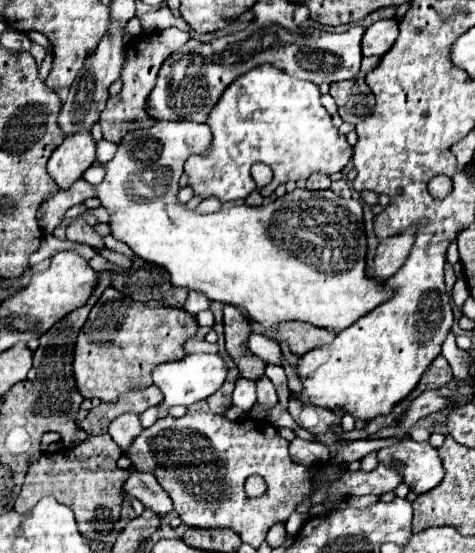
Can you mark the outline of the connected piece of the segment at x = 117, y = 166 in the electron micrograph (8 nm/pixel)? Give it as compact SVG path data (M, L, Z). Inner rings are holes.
M156 121L154 127L132 131L132 133L128 133L122 139L122 143L118 145L116 157L110 163L104 165L104 169L106 169L104 181L96 187L98 189L98 199L100 199L102 207L112 217L110 219L110 229L112 229L112 235L116 239L120 239L122 243L126 243L144 261L152 261L156 265L162 265L170 273L170 279L172 279L174 287L196 289L196 291L202 291L212 301L220 301L220 303L244 309L252 321L262 323L266 329L278 327L284 321L306 321L306 323L310 323L314 327L340 333L342 329L350 327L352 323L356 323L362 315L366 315L372 309L376 309L378 305L382 305L382 301L390 299L390 287L386 287L386 283L374 283L374 279L370 279L366 275L366 251L368 251L368 243L366 243L366 233L364 233L364 213L362 213L364 203L360 199L342 199L342 197L338 197L332 191L294 189L294 193L288 193L282 199L276 199L276 201L272 201L268 205L260 205L260 207L236 205L236 207L222 209L222 211L212 213L212 215L200 215L200 213L190 211L184 205L180 205L176 201L180 169L184 167L184 163L186 163L186 159L190 155L204 155L210 149L210 139L212 139L212 135L210 135L210 127L206 123L190 123L190 121Z

